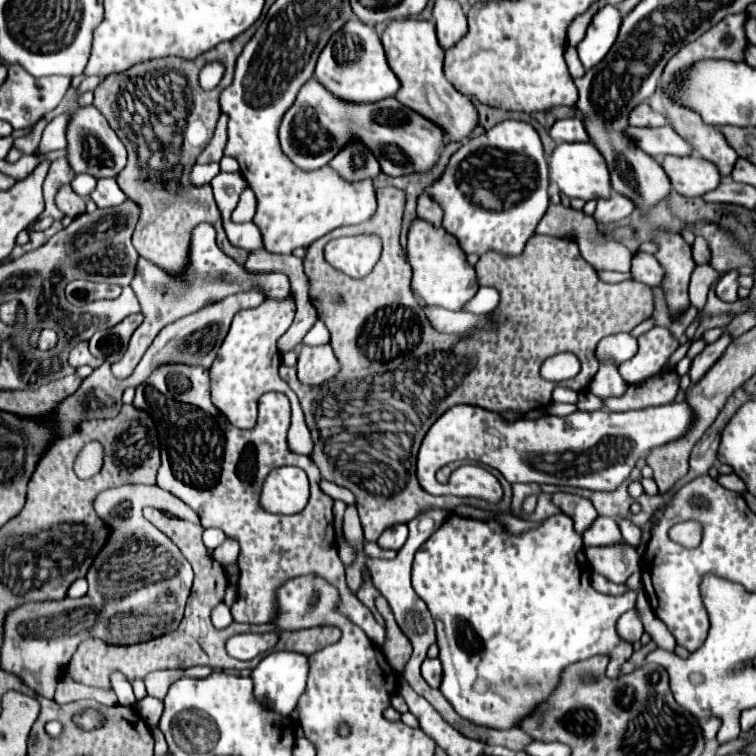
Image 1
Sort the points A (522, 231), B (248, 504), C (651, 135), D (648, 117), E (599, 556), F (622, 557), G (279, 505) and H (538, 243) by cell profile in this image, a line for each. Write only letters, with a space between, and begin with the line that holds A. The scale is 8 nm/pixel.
A
B
C
D
E F
G
H

